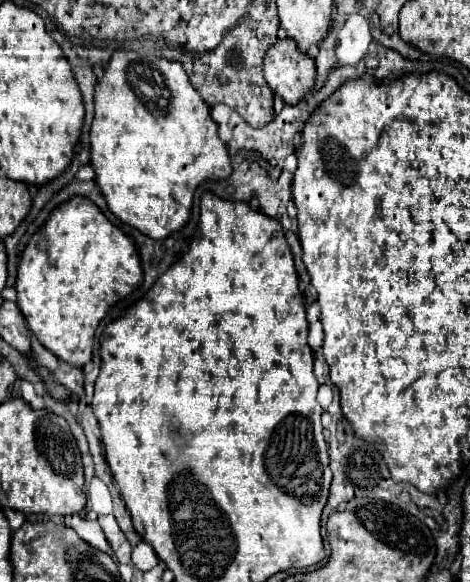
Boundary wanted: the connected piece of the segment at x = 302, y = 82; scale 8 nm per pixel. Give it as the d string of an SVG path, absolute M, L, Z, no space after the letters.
M289 37L277 39L263 61L263 73L269 87L287 103L297 103L313 87L315 61L303 53Z

